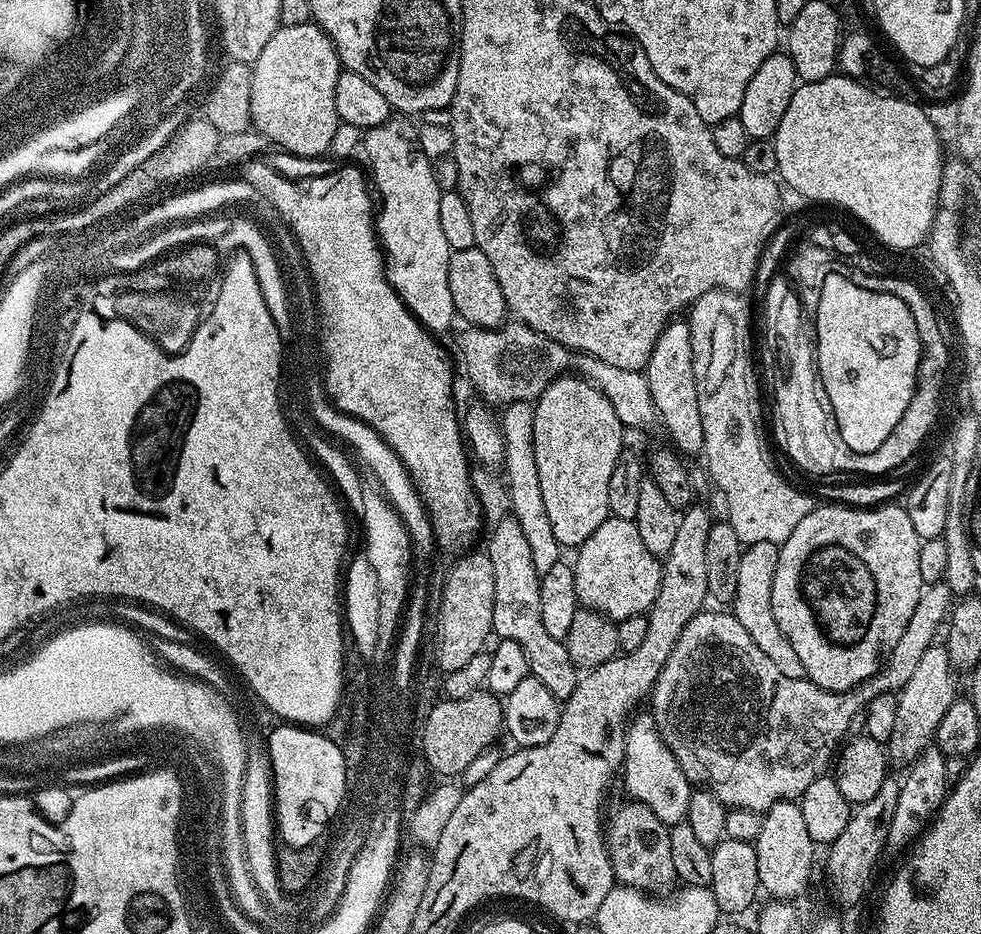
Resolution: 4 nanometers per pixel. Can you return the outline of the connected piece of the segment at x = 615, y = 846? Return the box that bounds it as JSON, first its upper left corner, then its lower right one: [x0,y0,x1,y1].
[606,799,677,894]

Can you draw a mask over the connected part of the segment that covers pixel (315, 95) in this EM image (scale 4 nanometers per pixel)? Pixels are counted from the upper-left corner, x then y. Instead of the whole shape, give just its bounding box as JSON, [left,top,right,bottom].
[251,22,342,156]

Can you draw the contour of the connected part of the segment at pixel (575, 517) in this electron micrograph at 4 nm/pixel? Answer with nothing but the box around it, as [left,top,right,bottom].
[532,374,626,550]

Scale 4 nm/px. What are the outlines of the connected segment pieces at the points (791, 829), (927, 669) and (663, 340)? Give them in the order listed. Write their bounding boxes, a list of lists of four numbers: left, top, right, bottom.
[[755,800,814,901],[886,646,958,766],[643,319,704,458]]

